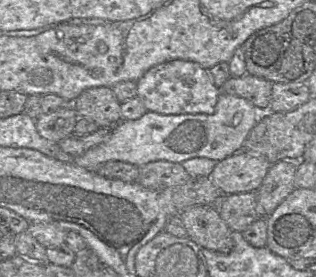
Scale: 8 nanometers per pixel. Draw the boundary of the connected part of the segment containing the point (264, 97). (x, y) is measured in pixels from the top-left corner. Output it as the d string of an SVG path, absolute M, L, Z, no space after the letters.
M246 73L241 77L230 76L220 87L220 93L245 98L259 111L269 112L272 84L270 81Z

